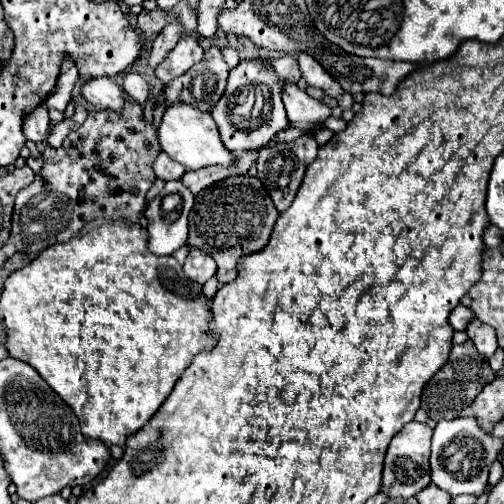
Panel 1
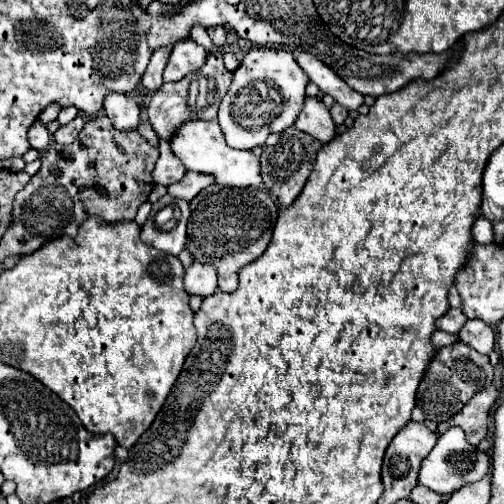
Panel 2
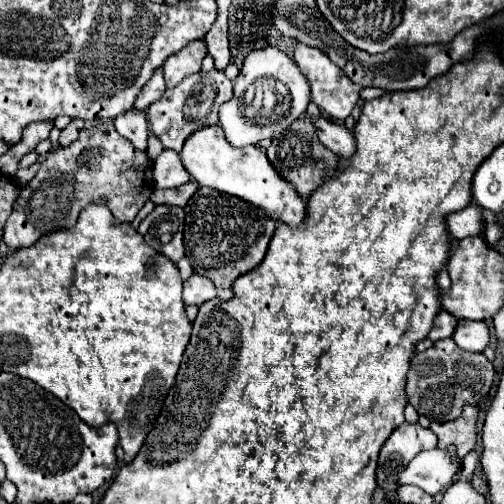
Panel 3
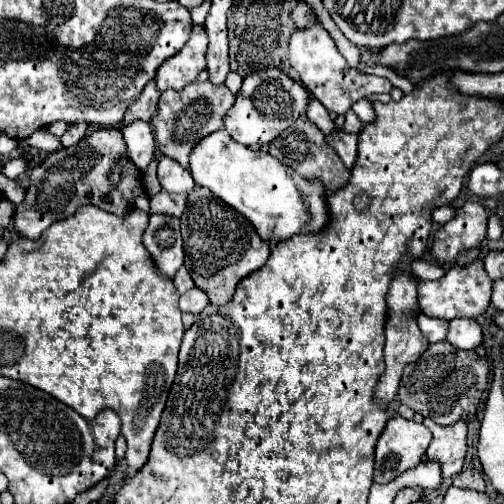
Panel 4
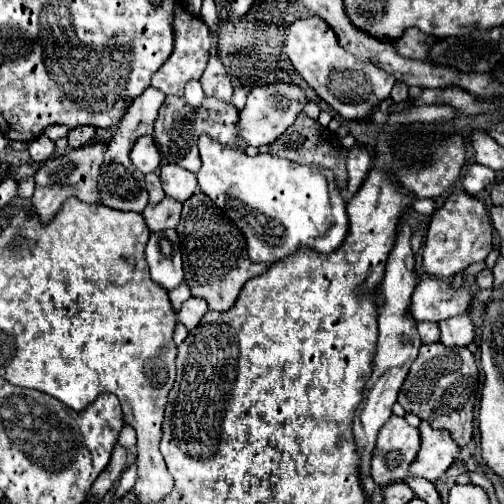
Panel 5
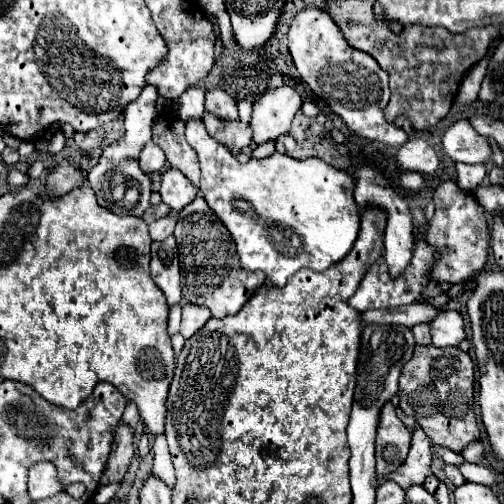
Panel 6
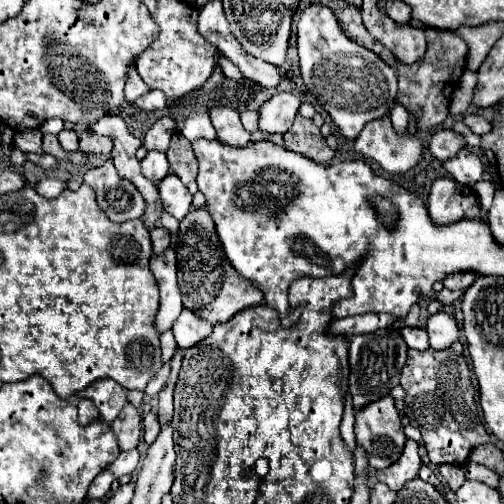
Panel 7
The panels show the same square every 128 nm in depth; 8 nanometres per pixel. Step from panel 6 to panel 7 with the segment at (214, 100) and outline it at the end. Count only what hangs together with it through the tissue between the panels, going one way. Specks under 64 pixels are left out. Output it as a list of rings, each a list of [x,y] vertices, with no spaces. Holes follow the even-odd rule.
[[[216,106],[210,110],[212,124],[216,128],[216,138],[228,146],[246,146],[250,142],[250,132],[244,130],[240,114],[228,106]]]

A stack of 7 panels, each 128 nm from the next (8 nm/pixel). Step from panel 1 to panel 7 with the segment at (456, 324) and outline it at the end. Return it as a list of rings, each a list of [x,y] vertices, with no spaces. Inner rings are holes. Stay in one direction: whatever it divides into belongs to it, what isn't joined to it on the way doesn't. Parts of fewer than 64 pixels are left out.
[[[404,326],[404,328],[400,330],[400,334],[402,334],[402,338],[406,340],[408,348],[424,350],[424,348],[430,346],[430,344],[428,344],[428,334],[426,334],[424,328],[410,328],[410,326]]]

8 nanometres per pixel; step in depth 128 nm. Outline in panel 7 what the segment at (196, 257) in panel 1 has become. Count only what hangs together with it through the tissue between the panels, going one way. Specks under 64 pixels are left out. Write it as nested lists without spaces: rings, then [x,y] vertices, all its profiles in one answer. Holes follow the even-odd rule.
[[[184,308],[184,312],[174,322],[172,332],[180,348],[192,348],[200,344],[200,340],[206,340],[212,334],[212,324],[196,318],[194,312]]]

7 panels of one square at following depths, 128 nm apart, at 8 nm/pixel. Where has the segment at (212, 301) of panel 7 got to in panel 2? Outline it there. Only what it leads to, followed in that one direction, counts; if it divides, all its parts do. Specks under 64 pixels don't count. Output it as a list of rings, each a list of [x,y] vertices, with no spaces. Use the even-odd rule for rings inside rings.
[[[212,184],[208,188],[204,188],[196,198],[192,198],[190,202],[190,220],[188,220],[188,244],[186,248],[190,250],[190,254],[194,256],[194,260],[200,262],[208,262],[216,268],[218,272],[218,284],[222,292],[232,292],[238,288],[238,270],[244,268],[246,264],[254,262],[256,258],[260,258],[268,246],[268,242],[272,240],[272,230],[278,218],[278,206],[274,204],[274,200],[258,188],[226,188],[220,184]]]

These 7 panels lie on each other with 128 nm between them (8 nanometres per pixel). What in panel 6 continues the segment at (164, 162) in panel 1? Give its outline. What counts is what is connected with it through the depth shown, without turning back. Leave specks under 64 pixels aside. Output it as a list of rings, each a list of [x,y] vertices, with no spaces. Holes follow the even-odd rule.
[[[168,168],[162,174],[160,196],[162,196],[162,202],[168,204],[174,214],[178,214],[182,208],[186,208],[196,198],[196,188],[180,170]]]

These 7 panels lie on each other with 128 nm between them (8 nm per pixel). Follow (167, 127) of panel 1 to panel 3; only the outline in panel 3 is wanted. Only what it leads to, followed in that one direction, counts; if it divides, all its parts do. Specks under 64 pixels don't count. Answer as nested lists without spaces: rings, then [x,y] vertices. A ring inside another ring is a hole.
[[[220,124],[202,128],[194,132],[182,148],[182,164],[190,172],[190,176],[200,184],[214,188],[218,192],[236,196],[260,210],[264,210],[266,216],[270,216],[276,222],[298,226],[306,216],[306,200],[298,196],[292,182],[278,176],[278,172],[272,168],[268,156],[258,146],[246,146],[246,148],[232,148],[228,140],[224,138],[224,132]]]

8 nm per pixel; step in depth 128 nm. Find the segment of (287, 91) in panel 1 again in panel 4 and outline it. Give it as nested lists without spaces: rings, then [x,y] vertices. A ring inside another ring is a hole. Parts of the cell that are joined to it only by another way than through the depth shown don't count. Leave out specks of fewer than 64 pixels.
[[[338,132],[336,136],[326,136],[326,140],[338,152],[342,162],[350,170],[356,164],[356,156],[358,156],[358,136],[356,134]]]

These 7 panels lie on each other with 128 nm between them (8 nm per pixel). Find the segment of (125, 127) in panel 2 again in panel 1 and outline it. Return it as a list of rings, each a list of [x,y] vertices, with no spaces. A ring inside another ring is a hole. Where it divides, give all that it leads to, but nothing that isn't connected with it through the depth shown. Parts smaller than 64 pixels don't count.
[[[98,78],[82,84],[82,96],[86,98],[88,104],[96,108],[106,108],[112,112],[122,112],[124,110],[124,90],[118,82],[110,78]]]

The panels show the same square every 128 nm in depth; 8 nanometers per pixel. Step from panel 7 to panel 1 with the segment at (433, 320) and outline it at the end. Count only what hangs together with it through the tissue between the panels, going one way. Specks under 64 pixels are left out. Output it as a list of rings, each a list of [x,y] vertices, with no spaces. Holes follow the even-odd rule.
[[[472,320],[468,324],[468,328],[466,328],[466,334],[474,342],[474,346],[478,348],[478,352],[484,354],[486,358],[490,358],[496,352],[496,348],[498,348],[496,332],[488,324],[484,324],[480,320]]]

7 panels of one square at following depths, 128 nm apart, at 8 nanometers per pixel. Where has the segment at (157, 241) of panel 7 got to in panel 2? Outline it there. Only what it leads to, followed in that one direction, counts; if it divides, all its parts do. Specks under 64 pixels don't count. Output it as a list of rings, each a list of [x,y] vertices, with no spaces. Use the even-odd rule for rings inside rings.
[[[186,172],[184,178],[178,182],[178,184],[172,184],[168,186],[168,194],[174,196],[174,198],[180,198],[180,200],[186,200],[190,202],[200,190],[204,190],[206,186],[210,186],[214,182],[212,176],[204,176],[200,172]]]

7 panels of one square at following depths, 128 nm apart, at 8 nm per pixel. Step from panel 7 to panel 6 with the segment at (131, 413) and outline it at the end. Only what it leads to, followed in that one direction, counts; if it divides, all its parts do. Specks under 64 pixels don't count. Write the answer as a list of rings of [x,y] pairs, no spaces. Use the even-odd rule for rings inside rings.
[[[120,422],[114,432],[112,454],[108,458],[108,466],[100,478],[100,484],[116,482],[116,480],[124,478],[126,468],[128,468],[130,460],[134,458],[134,440],[136,440],[134,430],[126,422]]]

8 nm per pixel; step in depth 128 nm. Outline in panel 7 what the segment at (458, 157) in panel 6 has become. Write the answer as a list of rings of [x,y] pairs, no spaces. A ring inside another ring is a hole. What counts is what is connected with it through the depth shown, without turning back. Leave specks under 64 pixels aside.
[[[444,128],[444,130],[438,130],[438,132],[434,132],[430,136],[426,148],[430,150],[430,154],[434,158],[444,162],[444,160],[456,156],[460,148],[464,148],[464,138],[460,134],[456,134],[456,132],[452,132],[452,130]]]

